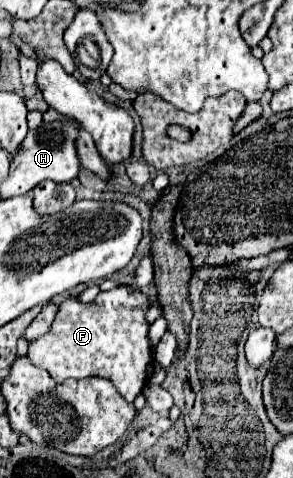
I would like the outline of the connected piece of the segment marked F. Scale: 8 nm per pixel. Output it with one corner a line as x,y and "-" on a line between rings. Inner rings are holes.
118,285
110,291
100,291
98,297
92,303
86,303
86,305
76,301
76,297
68,297
58,307
58,315
52,323
50,333
44,335
42,339
34,341
28,347
28,359
32,361
34,367
48,371
50,377
56,383
64,383
70,377
86,379
86,377
92,377
92,375
108,379
108,381
114,383
118,393
128,403
134,403
134,399
142,393
142,389
148,381
148,365
152,363
152,347
150,347
150,341
148,341
150,323
146,319
146,313
148,313
150,305
152,305
150,297
146,293
142,293
140,289
132,287
132,285

